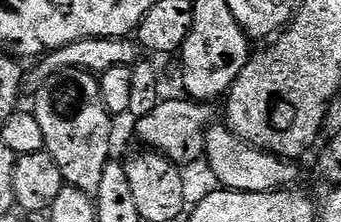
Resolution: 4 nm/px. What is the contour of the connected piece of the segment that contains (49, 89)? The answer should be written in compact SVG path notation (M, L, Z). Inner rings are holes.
M65 69L56 75L52 75L37 86L32 112L36 123L40 123L40 131L44 131L45 153L50 156L60 167L60 175L63 182L80 191L94 195L98 192L100 175L104 175L104 167L111 160L110 132L113 131L112 114L108 112L102 103L102 92L98 86L99 78L89 69Z

